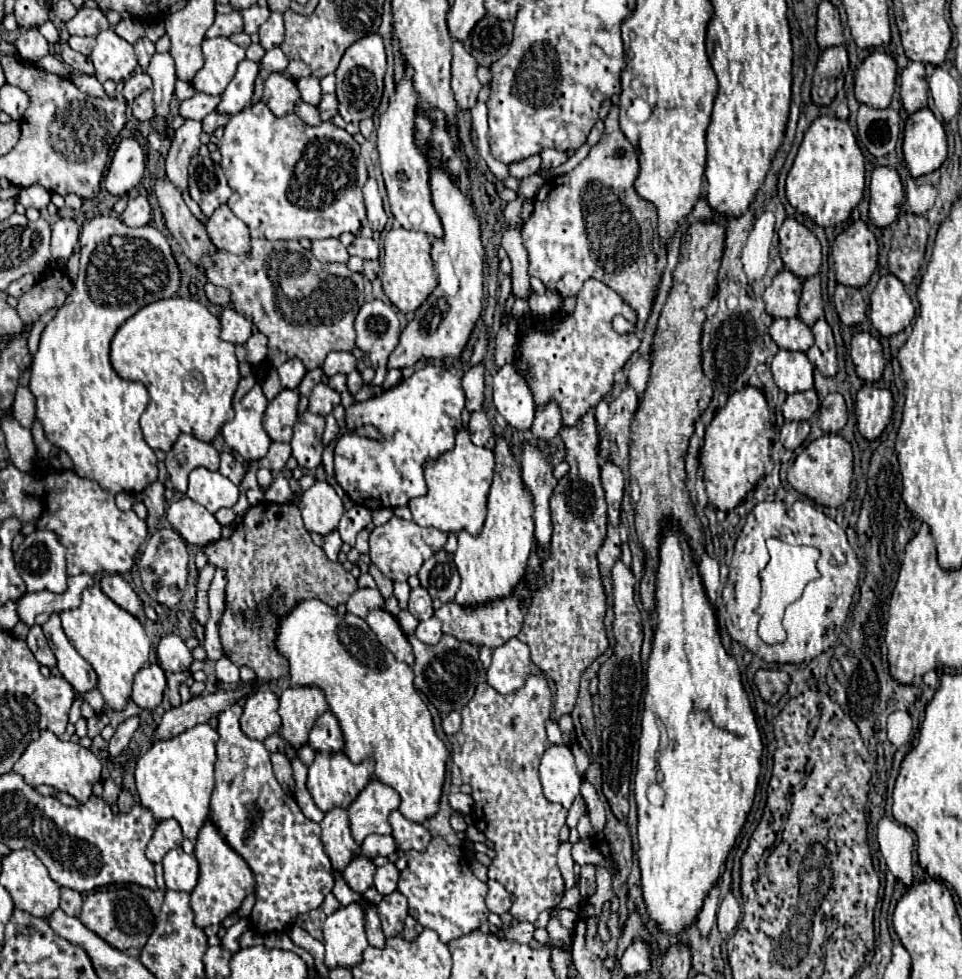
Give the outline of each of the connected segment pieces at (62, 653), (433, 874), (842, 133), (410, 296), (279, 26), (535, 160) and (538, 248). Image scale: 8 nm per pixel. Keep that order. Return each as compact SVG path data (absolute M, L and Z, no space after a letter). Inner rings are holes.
M53 615L43 625L43 631L49 641L49 647L53 649L55 657L57 657L57 669L73 685L73 689L81 695L89 689L95 689L95 671L91 671L91 665L69 643L69 639L61 627L59 615Z
M433 837L427 851L407 851L405 859L407 867L401 873L397 889L407 897L409 915L423 927L433 929L443 943L469 935L487 923L487 885L473 875L467 861L463 859L461 847L449 845L441 837Z
M827 115L817 117L807 129L787 175L785 195L789 203L819 227L835 227L843 223L853 207L863 199L863 189L865 161L849 123Z
M395 227L385 235L383 245L385 245L385 257L383 257L381 283L385 295L399 311L413 313L421 303L425 303L425 299L437 287L433 261L431 261L431 241L421 231L407 231L403 227Z
M271 13L271 17L259 27L259 43L263 45L265 51L279 47L283 43L283 15Z
M533 155L533 157L527 157L523 161L517 161L517 163L511 163L509 165L509 175L515 177L515 179L523 179L523 177L529 177L533 173L539 173L539 155Z
M613 105L611 111L609 111L609 115L607 115L607 119L605 119L605 131L603 131L599 143L591 147L589 155L587 155L571 173L547 179L545 185L541 187L541 191L535 195L535 209L533 209L531 217L529 217L529 221L523 225L523 241L525 241L525 247L527 247L527 251L529 251L529 275L531 275L531 277L541 279L551 291L557 291L563 299L565 299L565 297L577 297L577 293L581 291L581 287L583 287L583 283L585 283L587 279L591 279L591 277L593 277L593 279L599 279L599 281L603 281L607 287L611 287L613 291L617 291L617 293L637 311L637 315L639 315L637 329L641 329L641 327L645 327L645 323L647 323L647 319L649 319L649 315L651 315L651 309L653 309L653 303L655 303L655 295L657 295L657 285L659 285L659 279L661 279L661 277L659 277L659 271L657 271L657 259L659 259L659 247L661 247L661 245L659 245L659 235L657 235L657 211L655 211L655 207L653 207L649 201L641 199L641 197L637 195L635 187L633 187L637 175L639 175L637 151L635 151L635 147L629 143L629 139L623 135L623 131L619 129L619 107ZM619 149L625 151L623 157L617 155Z

